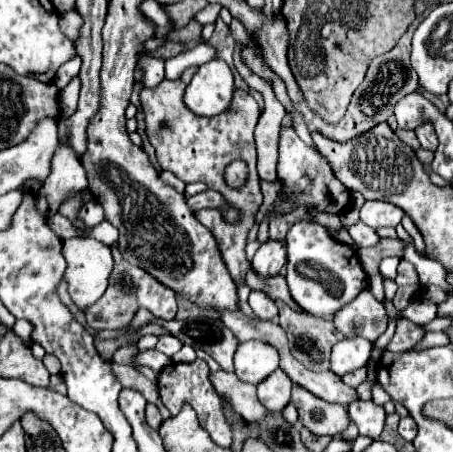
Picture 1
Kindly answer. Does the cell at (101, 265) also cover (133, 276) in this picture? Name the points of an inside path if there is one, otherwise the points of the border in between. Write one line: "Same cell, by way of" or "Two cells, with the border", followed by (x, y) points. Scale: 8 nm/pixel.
Two cells, with the border (85, 312), (107, 290), (108, 280), (114, 267), (110, 246)

